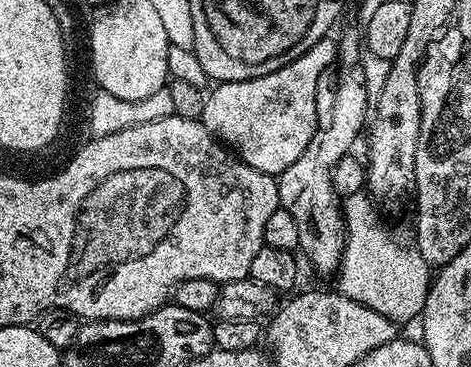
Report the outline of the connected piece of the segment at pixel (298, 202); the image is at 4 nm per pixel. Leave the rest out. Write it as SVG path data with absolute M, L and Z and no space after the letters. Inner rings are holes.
M347 29L342 37L338 38L336 56L338 66L342 69L337 77L339 83L334 83L326 74L318 81L317 89L317 115L318 129L305 152L293 161L289 168L282 171L277 177L278 199L280 206L292 214L293 221L297 221L297 235L300 254L307 257L312 267L319 273L334 274L338 270L340 260L343 258L343 250L346 247L346 218L341 206L341 197L336 192L332 183L332 171L341 157L350 154L357 139L357 135L364 130L369 113L369 95L367 99L366 72L358 63L363 54L362 32L357 29Z

